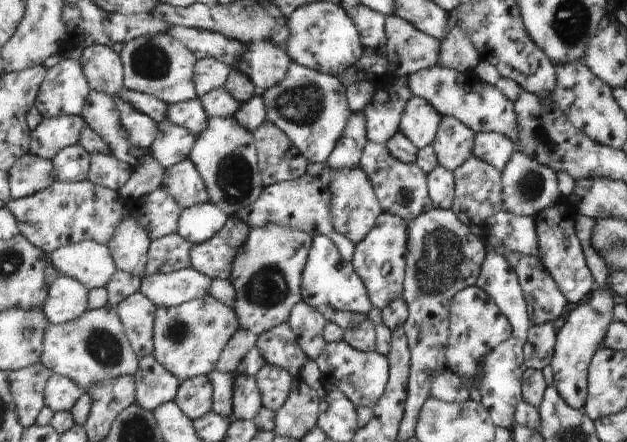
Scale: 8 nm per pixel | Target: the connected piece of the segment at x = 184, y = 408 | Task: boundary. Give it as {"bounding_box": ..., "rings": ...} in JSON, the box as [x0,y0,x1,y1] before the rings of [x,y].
{"bounding_box":[174,375,213,419],"rings":[[[202,375],[181,381],[174,402],[189,419],[204,417],[213,408],[212,380]]]}

